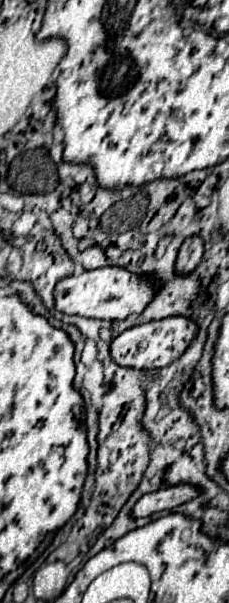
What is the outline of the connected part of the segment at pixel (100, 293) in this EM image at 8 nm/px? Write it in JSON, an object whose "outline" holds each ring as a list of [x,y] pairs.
{"outline":[[[101,267],[95,271],[83,271],[79,275],[71,275],[57,281],[53,289],[57,311],[101,321],[115,321],[115,319],[125,319],[129,315],[139,315],[153,299],[153,295],[155,289],[149,279],[143,279],[141,275],[129,273],[119,267]]]}

